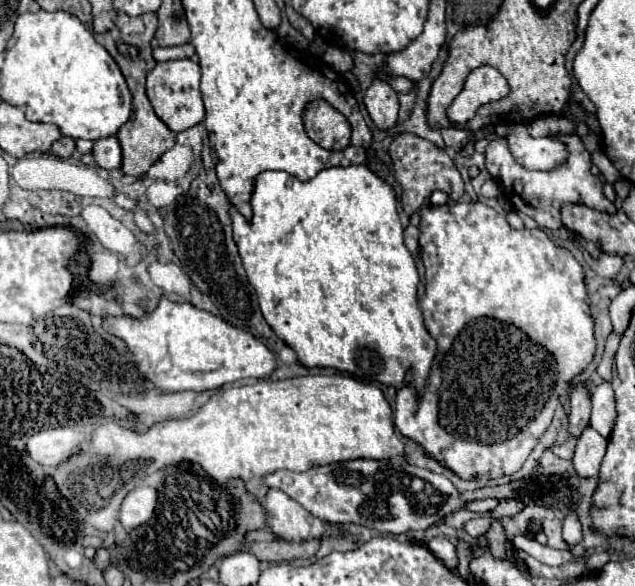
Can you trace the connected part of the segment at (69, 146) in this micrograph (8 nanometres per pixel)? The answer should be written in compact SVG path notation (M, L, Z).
M61 137L61 139L57 139L57 141L51 145L51 153L57 155L57 157L69 159L73 151L75 151L75 141L73 141L71 137Z

